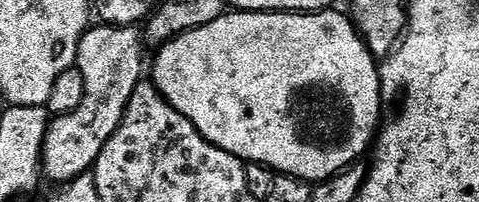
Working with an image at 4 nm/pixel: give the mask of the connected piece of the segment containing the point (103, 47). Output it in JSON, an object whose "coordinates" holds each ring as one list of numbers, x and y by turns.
{"coordinates":[[93,25,86,31,77,46,77,61,75,66,79,73,83,73,83,97,79,105,67,115,58,115,52,120,45,134,45,144,41,146,40,170,49,179,54,179,57,185,70,183,80,175,86,174,92,168,93,162,99,157,103,145,119,127,119,121,123,119,123,113,127,107,127,101,131,99,131,93,142,82,141,75,141,47,143,48,143,35,136,26,111,27,108,25]]}

